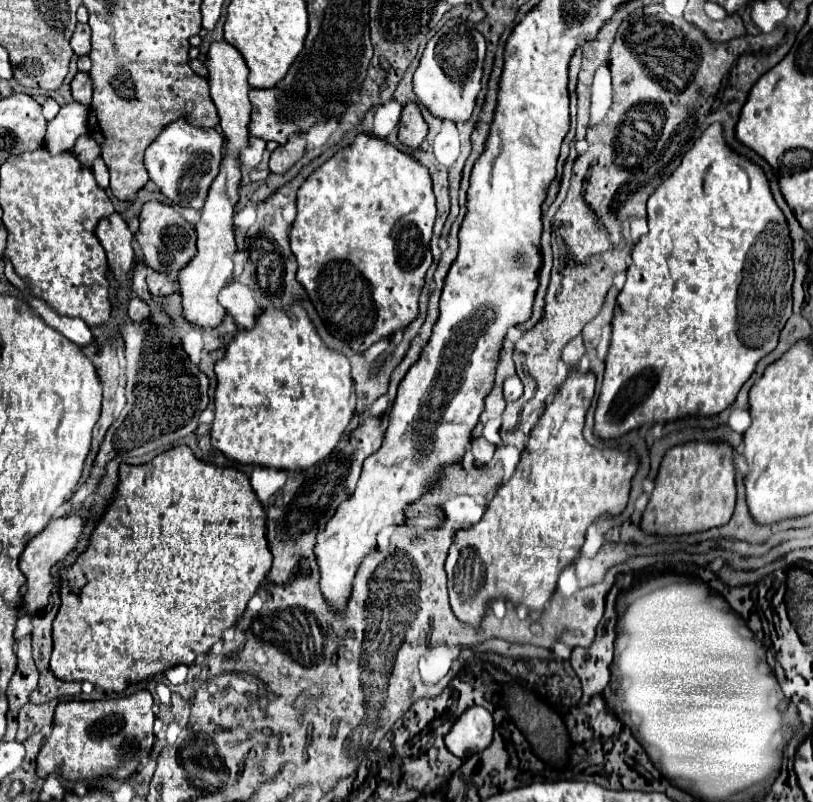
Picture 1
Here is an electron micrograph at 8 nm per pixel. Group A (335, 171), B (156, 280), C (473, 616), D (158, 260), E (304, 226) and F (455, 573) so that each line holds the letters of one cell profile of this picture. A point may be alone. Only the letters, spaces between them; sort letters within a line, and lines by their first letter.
A E
B
C F
D

